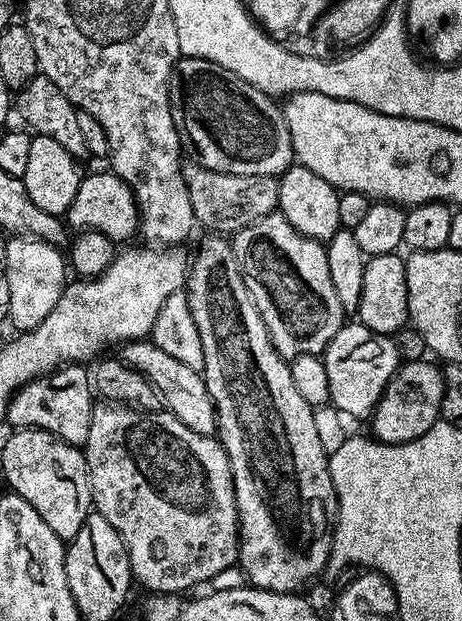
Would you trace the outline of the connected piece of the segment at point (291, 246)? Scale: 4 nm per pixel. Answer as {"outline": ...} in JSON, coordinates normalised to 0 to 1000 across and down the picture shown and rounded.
{"outline":[[[589,343],[535,362],[500,385],[504,406],[522,427],[535,465],[569,510],[569,523],[587,543],[587,556],[619,581],[649,572],[695,572],[706,556],[749,519],[751,502],[734,491],[725,459],[708,428],[706,393],[647,375],[606,343]]]}

